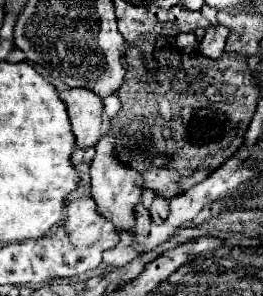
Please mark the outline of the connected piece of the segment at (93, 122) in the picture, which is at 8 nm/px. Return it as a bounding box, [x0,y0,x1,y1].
[59,88,103,146]

